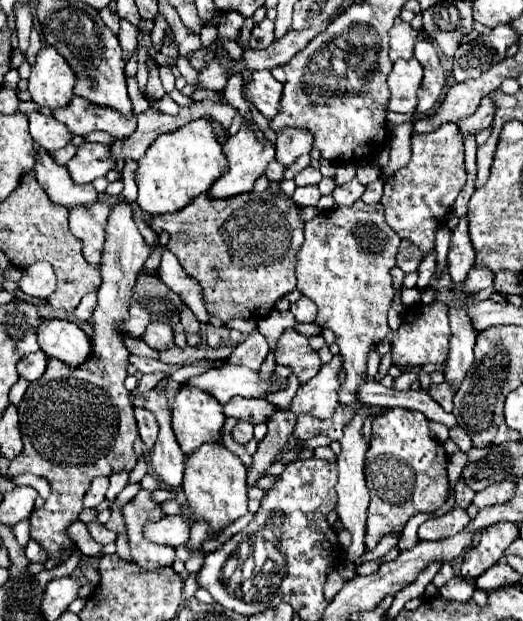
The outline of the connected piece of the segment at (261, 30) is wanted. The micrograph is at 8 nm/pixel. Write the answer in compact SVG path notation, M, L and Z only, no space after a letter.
M264 18L262 22L258 22L252 30L252 38L250 38L250 48L254 50L262 50L268 48L274 42L274 22L270 18Z

